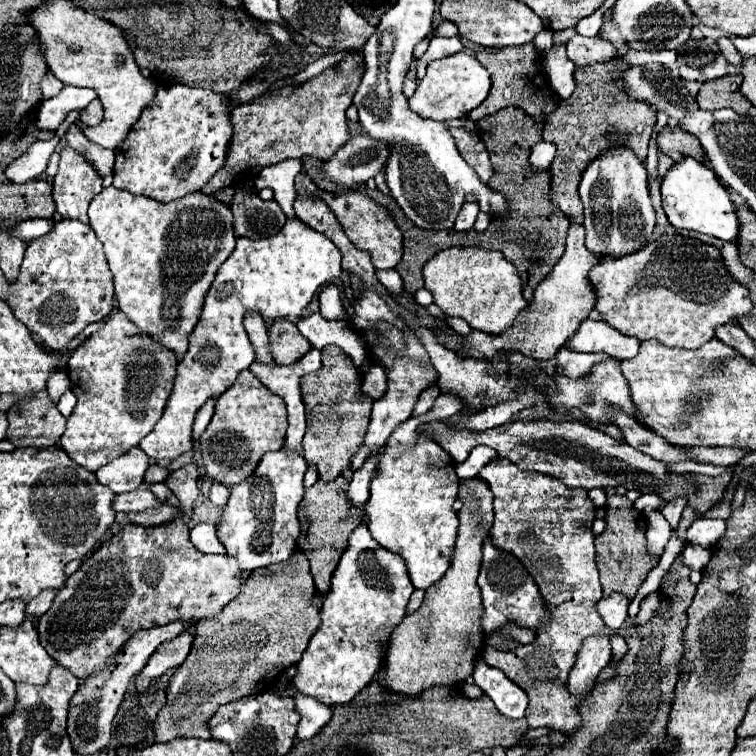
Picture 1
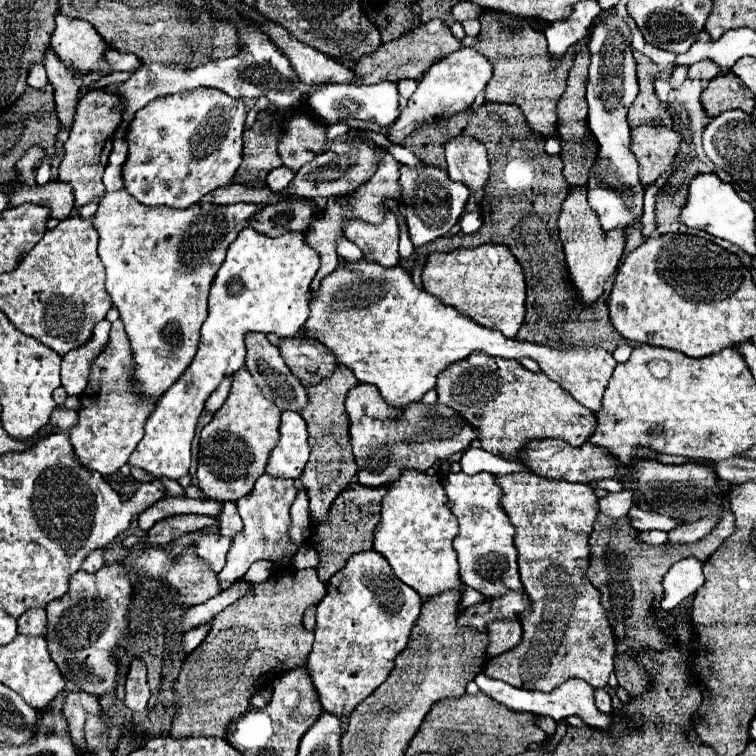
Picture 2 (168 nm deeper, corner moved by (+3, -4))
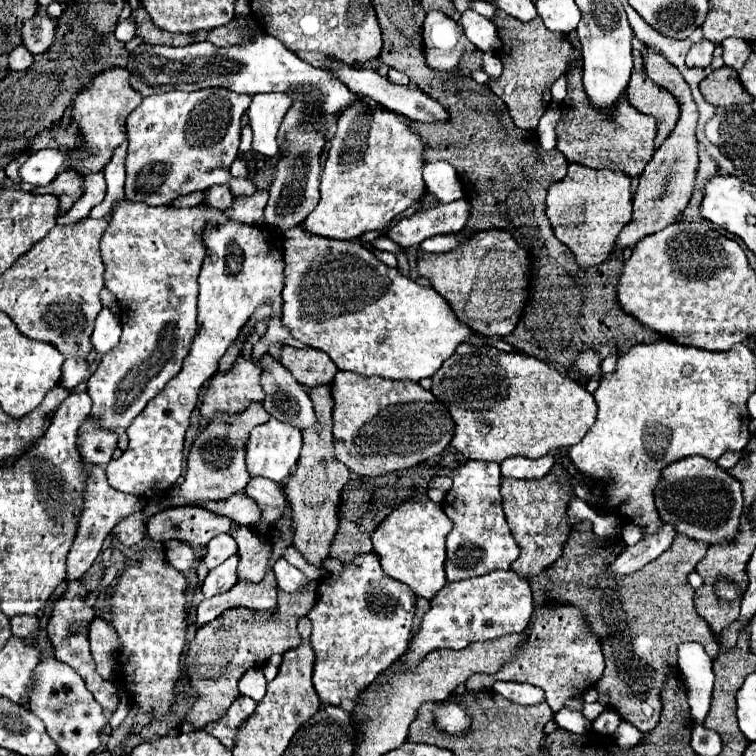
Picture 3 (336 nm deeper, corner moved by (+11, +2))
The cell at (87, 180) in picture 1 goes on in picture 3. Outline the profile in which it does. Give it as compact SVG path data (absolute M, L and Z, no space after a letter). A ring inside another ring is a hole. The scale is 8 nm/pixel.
M110 68L110 70L106 70L98 76L94 76L92 86L88 90L80 92L74 100L72 120L80 128L82 148L84 148L84 152L90 154L90 158L86 158L80 164L70 162L70 166L76 168L84 176L88 172L102 170L110 162L112 152L122 142L128 140L128 136L126 136L126 118L142 102L142 94L136 94L136 90L132 90L132 84L128 84L128 78L130 78L130 74L128 74L126 68Z

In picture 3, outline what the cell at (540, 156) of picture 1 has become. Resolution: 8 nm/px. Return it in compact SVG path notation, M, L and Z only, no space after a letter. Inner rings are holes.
M548 108L544 112L544 116L540 118L538 124L538 144L542 150L554 150L556 148L556 134L554 134L554 126L560 118L560 112L556 108Z

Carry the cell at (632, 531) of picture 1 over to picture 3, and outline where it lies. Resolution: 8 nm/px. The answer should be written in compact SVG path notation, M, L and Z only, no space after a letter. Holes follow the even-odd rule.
M582 522L574 528L572 536L568 538L562 556L550 568L546 568L542 574L532 576L530 582L532 582L534 594L536 594L534 604L546 604L546 602L572 604L582 612L584 620L588 622L588 628L598 636L604 658L606 658L606 670L594 688L598 690L598 694L608 696L608 706L612 710L616 710L622 716L622 720L628 720L640 732L648 734L660 720L660 712L662 712L660 692L666 682L666 676L670 672L678 670L678 666L676 666L678 646L682 642L698 642L704 646L706 654L712 660L718 656L718 650L720 650L716 636L710 630L708 622L694 608L694 590L686 580L686 576L694 570L694 566L704 558L708 544L696 542L684 534L676 534L672 546L662 556L652 560L648 566L644 566L628 576L618 578L618 576L608 574L608 566L624 548L626 548L626 544L622 540L598 538L592 532L592 524Z

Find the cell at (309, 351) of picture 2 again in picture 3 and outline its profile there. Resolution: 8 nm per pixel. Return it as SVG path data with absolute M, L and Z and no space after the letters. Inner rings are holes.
M284 346L280 354L280 362L296 378L298 384L308 388L330 384L334 374L338 372L330 356L316 348Z

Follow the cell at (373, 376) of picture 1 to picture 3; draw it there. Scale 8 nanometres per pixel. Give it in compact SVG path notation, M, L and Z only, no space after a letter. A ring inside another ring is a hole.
M342 372L332 382L334 398L334 454L358 476L382 476L402 468L416 466L440 452L444 452L454 436L454 422L446 406L418 382L396 382L380 376L362 376L354 372Z

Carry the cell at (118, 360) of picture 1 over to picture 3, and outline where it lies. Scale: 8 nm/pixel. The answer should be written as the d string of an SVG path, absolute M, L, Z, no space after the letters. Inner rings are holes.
M86 418L86 422L78 430L78 452L80 456L98 466L106 466L112 460L112 452L118 446L116 434L108 430L100 430L92 418Z

